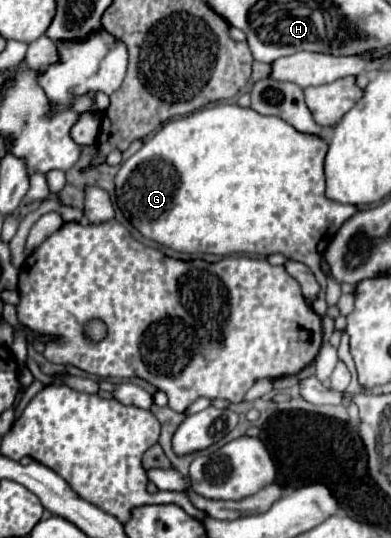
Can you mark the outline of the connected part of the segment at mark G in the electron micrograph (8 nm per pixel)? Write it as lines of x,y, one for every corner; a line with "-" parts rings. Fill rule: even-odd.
218,103
212,107
204,107
196,113
190,113
186,117
178,117
168,121
160,131
156,131
146,143
144,147
134,153
130,159
126,159
120,165
120,171
116,173
116,201
120,211
124,213
124,217
146,237
152,239
164,247
170,247
174,251
180,253
212,253
212,255
234,255
234,253
254,253
254,255
272,255
272,253
282,253
292,261
300,261
304,265
308,265
312,269
312,273
318,277
318,283
322,287
320,291
320,299
312,305
312,309
324,317
326,311
326,301
324,301
324,287
326,287
326,279
324,273
320,271
320,261
322,255
328,247
328,243
332,241
332,237
336,235
336,231
340,229
340,225
352,217
356,213
356,209
352,205
344,205
338,201
330,201
324,195
324,157
328,151
328,143
324,139
316,139
314,135
300,135
294,127
288,127
288,123
284,123
282,119
276,117
266,117
260,115
252,109
242,109
238,105
232,103

